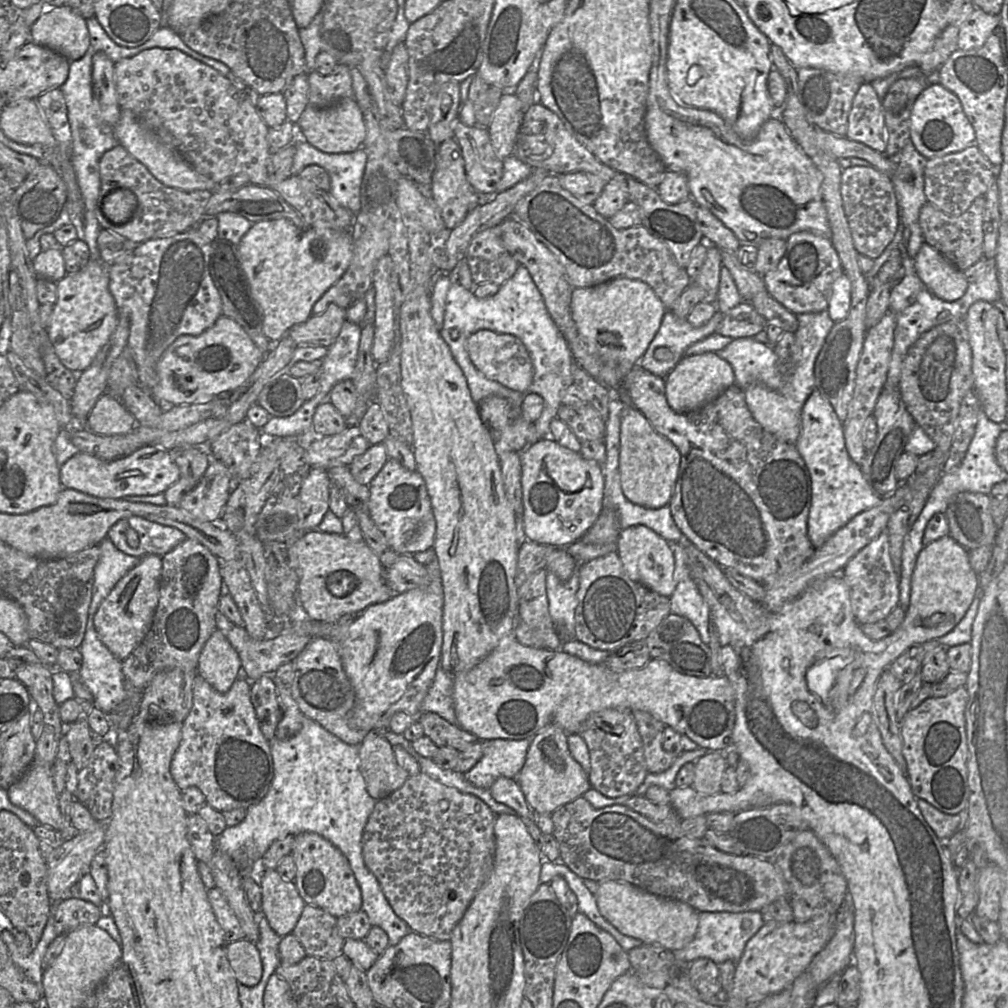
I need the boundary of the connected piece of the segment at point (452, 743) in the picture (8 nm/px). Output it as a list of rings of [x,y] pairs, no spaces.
[[[421,712],[417,721],[423,727],[423,733],[438,747],[454,748],[463,751],[478,739],[458,725],[453,725],[432,712]]]

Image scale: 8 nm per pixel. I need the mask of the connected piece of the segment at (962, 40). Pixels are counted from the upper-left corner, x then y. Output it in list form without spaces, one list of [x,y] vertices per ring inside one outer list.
[[[975,8],[959,28],[958,49],[971,50],[982,47],[991,34],[997,33],[998,25],[998,15],[991,15]]]

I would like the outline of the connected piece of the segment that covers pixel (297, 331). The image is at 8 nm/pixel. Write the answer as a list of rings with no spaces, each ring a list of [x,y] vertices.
[[[330,304],[320,314],[312,314],[306,321],[293,325],[287,334],[297,345],[316,344],[329,347],[337,339],[346,320],[346,309]]]

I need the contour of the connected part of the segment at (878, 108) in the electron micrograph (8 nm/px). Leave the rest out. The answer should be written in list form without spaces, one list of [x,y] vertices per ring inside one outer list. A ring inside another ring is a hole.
[[[864,81],[853,98],[845,137],[885,153],[887,137],[881,100],[869,82]]]

